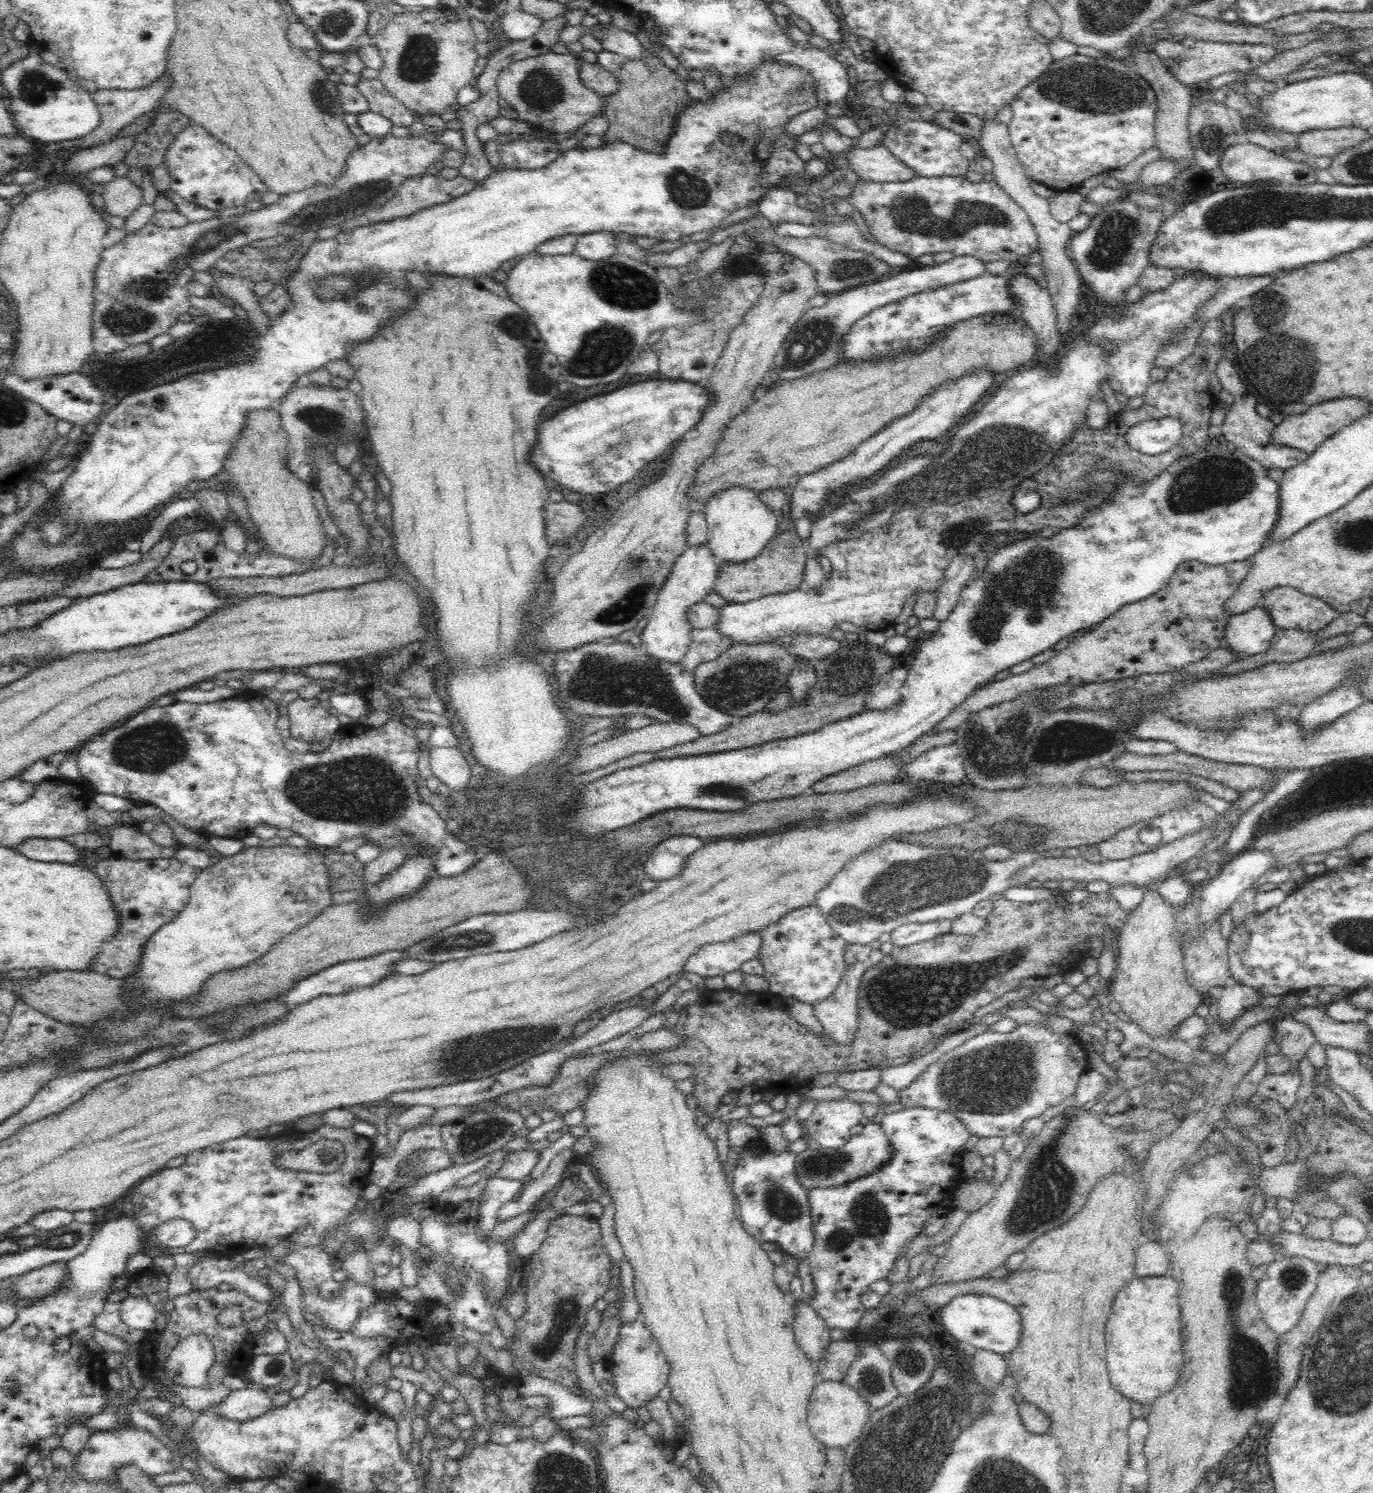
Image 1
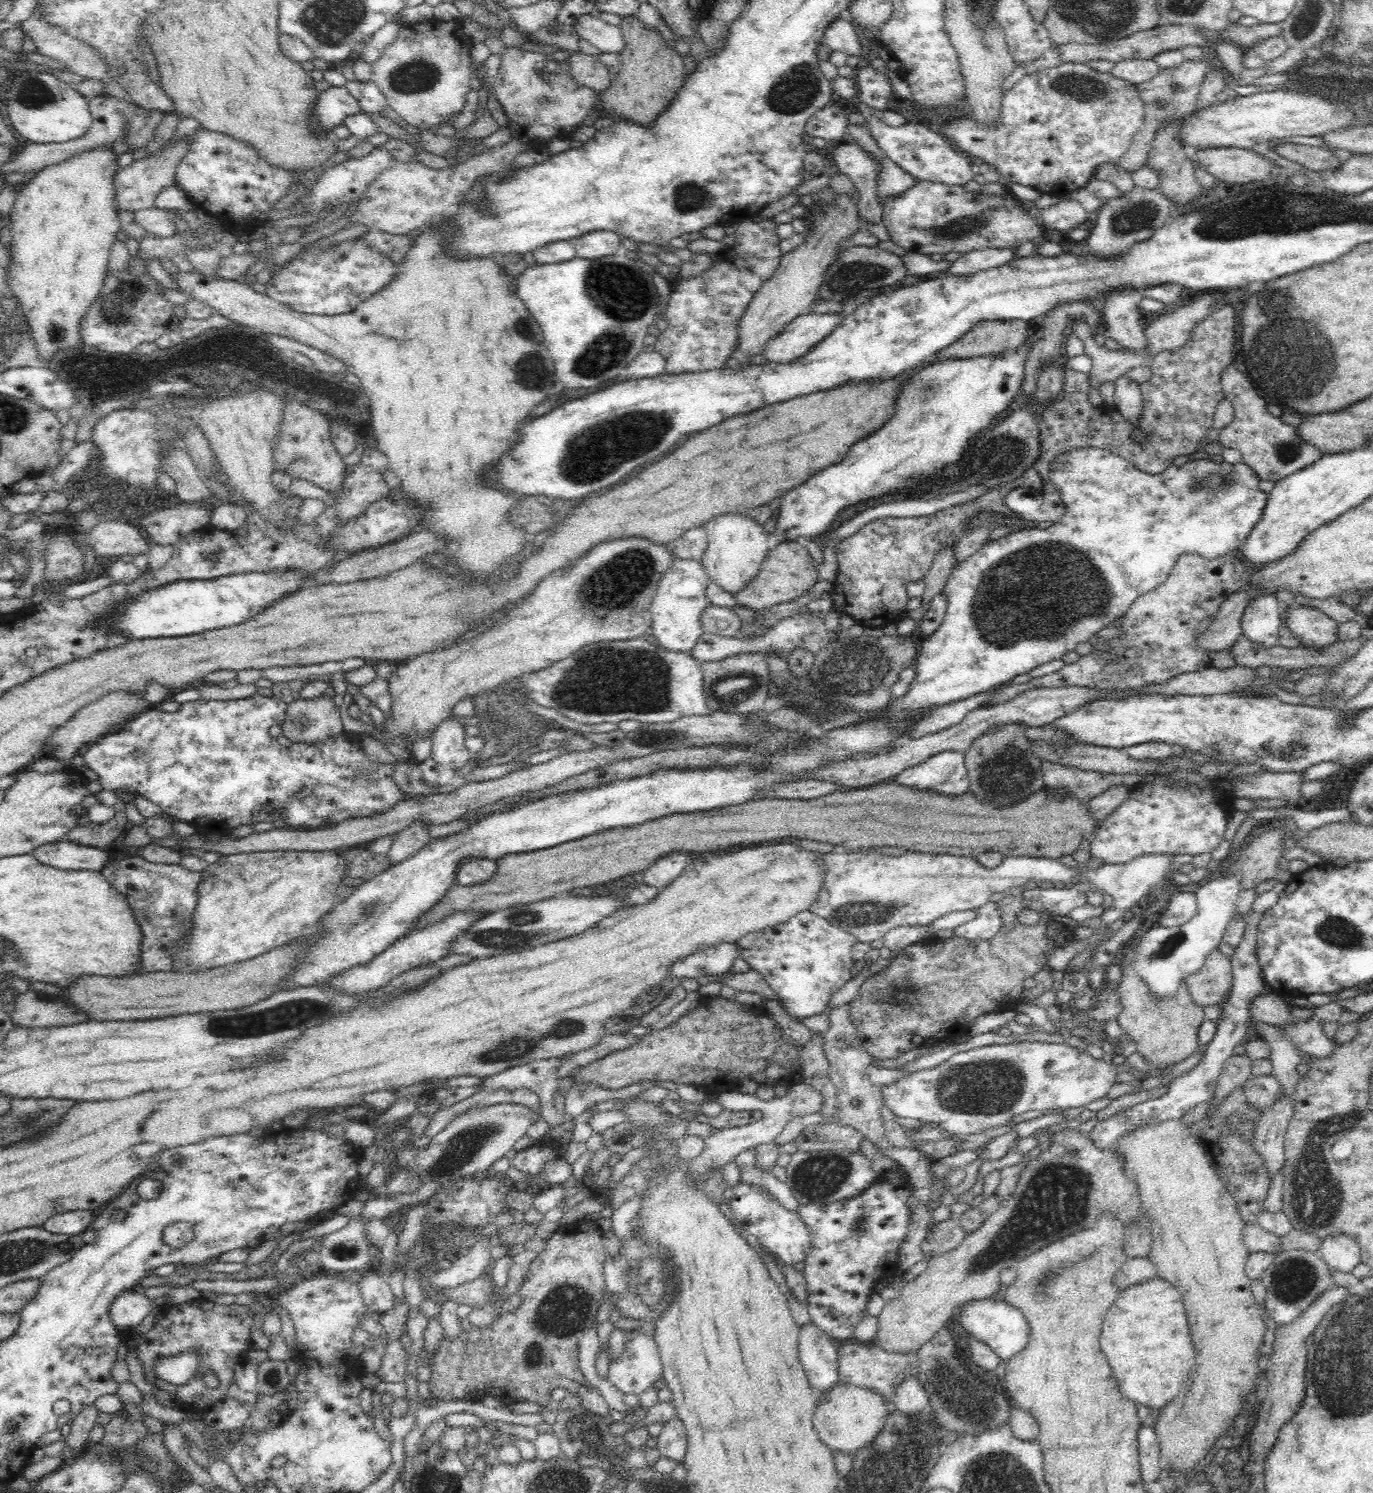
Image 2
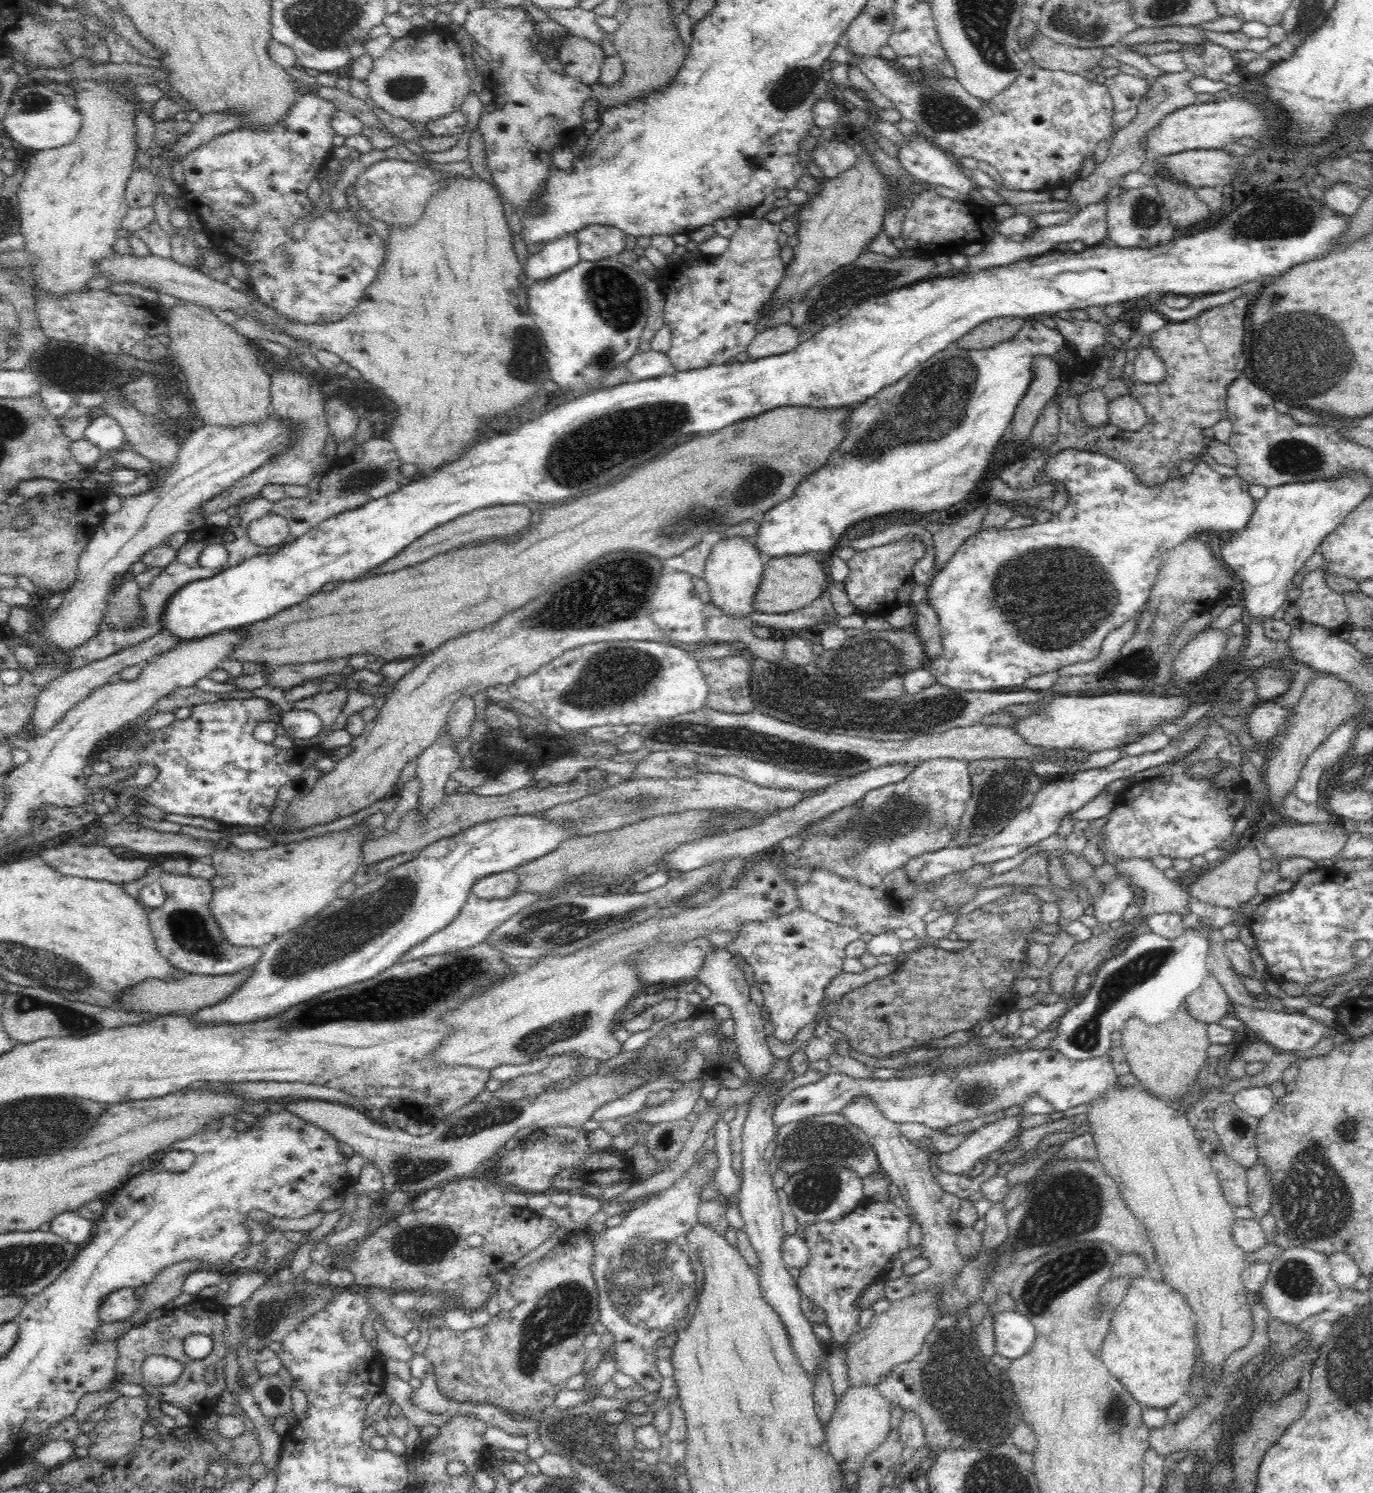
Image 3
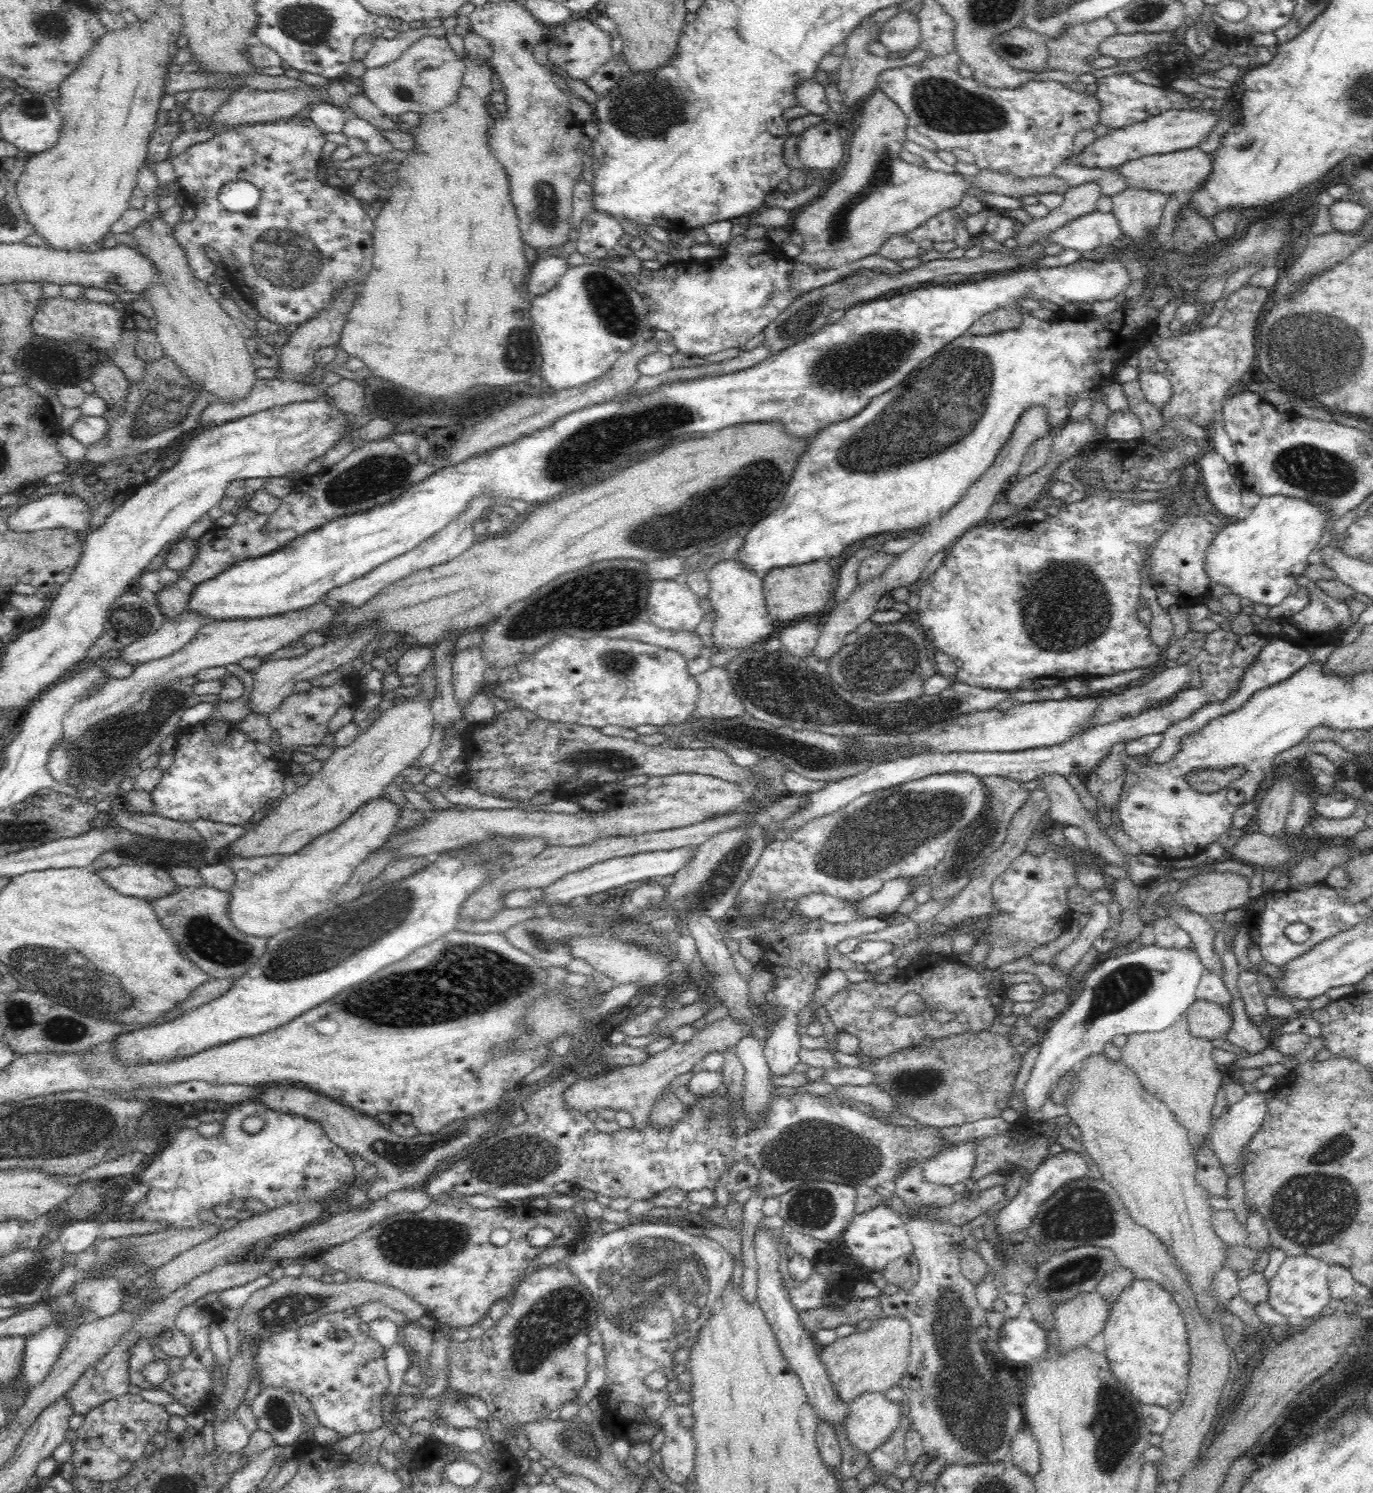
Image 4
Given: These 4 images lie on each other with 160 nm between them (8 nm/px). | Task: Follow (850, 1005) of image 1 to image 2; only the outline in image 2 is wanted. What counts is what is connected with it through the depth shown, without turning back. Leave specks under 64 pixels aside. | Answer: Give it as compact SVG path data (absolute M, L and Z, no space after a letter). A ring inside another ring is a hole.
M850 1002L838 1004L828 1008L828 1023L830 1028L824 1033L823 1049L830 1063L830 1078L838 1094L840 1124L851 1124L862 1136L872 1141L877 1148L891 1146L884 1139L884 1119L880 1115L883 1102L883 1088L874 1085L869 1079L867 1069L875 1064L872 1056L869 1056L862 1047L862 1040L858 1035L856 1023L851 1017Z

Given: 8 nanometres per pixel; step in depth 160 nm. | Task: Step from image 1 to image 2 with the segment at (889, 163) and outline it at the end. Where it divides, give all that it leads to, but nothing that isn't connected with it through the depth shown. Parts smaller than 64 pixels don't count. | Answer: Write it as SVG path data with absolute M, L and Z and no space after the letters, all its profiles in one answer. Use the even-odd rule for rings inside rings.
M849 140L834 148L832 154L838 166L837 172L849 176L855 184L856 194L859 197L857 201L859 218L880 224L883 209L876 192L879 175L877 158Z

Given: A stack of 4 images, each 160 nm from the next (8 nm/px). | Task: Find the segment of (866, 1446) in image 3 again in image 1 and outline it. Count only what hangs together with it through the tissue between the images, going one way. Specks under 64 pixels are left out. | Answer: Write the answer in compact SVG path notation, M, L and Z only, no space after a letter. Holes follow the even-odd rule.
M819 1380L808 1404L808 1424L812 1434L828 1448L844 1448L860 1436L870 1416L868 1401L844 1381Z

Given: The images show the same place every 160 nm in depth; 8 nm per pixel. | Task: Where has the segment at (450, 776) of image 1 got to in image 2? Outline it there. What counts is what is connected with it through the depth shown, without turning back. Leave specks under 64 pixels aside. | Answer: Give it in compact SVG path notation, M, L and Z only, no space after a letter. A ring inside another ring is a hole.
M448 718L442 721L431 737L431 757L436 763L452 770L470 768L471 752L464 745L464 725Z

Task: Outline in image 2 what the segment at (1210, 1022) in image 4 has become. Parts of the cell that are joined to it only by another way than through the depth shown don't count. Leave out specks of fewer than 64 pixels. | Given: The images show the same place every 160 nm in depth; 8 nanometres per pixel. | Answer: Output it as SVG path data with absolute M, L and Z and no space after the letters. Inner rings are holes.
M1214 947L1204 964L1186 976L1192 1000L1200 1006L1219 1005L1232 984L1231 957Z

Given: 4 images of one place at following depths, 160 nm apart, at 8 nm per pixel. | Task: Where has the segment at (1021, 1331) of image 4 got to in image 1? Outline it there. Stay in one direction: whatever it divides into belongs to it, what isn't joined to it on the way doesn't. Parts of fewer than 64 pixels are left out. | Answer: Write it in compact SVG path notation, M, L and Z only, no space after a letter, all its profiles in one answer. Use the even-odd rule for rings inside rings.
M963 1294L952 1298L940 1310L940 1324L946 1334L950 1334L956 1340L1001 1355L1016 1348L1022 1330L1018 1312L1010 1304L989 1294Z

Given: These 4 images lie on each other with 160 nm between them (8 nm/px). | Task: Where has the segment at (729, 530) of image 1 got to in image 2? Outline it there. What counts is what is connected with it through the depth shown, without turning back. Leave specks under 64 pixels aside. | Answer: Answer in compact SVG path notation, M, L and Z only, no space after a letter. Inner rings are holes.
M720 514L708 520L702 526L707 534L707 548L701 559L710 581L721 586L729 593L738 593L752 578L757 576L764 558L769 552L768 536L772 531L766 530L759 520L747 514Z

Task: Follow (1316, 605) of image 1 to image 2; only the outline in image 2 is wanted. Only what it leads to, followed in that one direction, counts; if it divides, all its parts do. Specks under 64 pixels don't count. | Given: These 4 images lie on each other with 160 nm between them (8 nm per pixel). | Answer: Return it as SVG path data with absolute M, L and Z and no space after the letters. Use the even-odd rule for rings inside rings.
M1293 602L1285 612L1288 617L1284 620L1290 632L1301 642L1301 646L1324 648L1336 642L1338 623L1320 609L1312 606L1296 605Z

